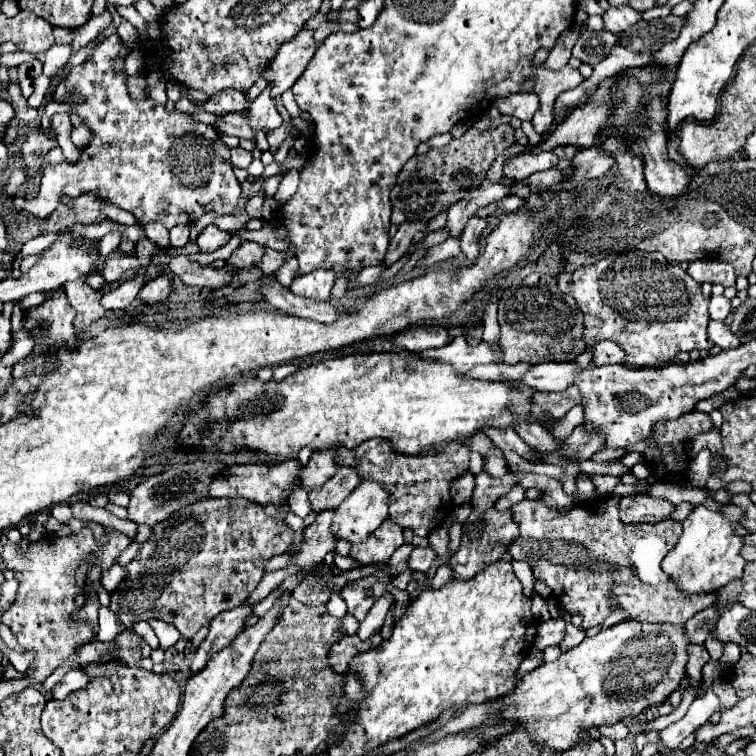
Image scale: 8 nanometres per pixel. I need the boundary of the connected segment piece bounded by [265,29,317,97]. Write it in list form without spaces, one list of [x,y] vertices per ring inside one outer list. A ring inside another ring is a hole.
[[[301,29],[297,37],[281,45],[281,49],[269,65],[269,71],[265,73],[267,81],[273,85],[273,97],[281,97],[287,89],[293,87],[293,83],[303,75],[307,61],[315,55],[315,49],[317,45],[311,29]]]

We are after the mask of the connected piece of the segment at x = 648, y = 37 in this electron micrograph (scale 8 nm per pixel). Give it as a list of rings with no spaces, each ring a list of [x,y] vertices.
[[[667,15],[667,17],[661,17],[661,19],[653,19],[653,21],[639,21],[637,25],[633,25],[631,29],[627,29],[625,33],[619,35],[617,39],[617,45],[615,49],[597,65],[593,67],[593,75],[589,79],[585,79],[579,87],[563,93],[557,97],[557,103],[555,103],[555,113],[559,113],[561,109],[575,109],[581,101],[583,95],[589,95],[593,89],[599,87],[599,83],[605,79],[605,77],[611,77],[623,69],[629,69],[629,67],[643,67],[643,65],[649,65],[653,61],[653,55],[655,51],[659,51],[663,45],[675,41],[675,37],[679,37],[679,31],[683,29],[685,25],[685,17],[677,17],[677,15]]]

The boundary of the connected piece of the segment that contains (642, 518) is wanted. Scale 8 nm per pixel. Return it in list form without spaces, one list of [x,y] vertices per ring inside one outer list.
[[[629,495],[619,501],[619,515],[625,523],[659,523],[671,519],[675,505],[665,499],[651,499],[647,495]]]

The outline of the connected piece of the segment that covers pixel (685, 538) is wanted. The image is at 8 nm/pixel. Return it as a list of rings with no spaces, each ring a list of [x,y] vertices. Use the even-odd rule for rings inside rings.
[[[725,503],[721,509],[713,511],[707,509],[705,505],[697,505],[693,509],[693,513],[683,521],[683,533],[677,541],[677,545],[667,553],[667,557],[663,559],[663,571],[679,585],[681,591],[687,593],[709,593],[709,591],[717,591],[721,589],[725,583],[729,583],[735,577],[741,577],[743,567],[745,567],[745,559],[741,557],[741,549],[745,545],[745,535],[737,535],[735,533],[735,525],[743,525],[745,513],[743,509],[739,509],[733,503]]]

